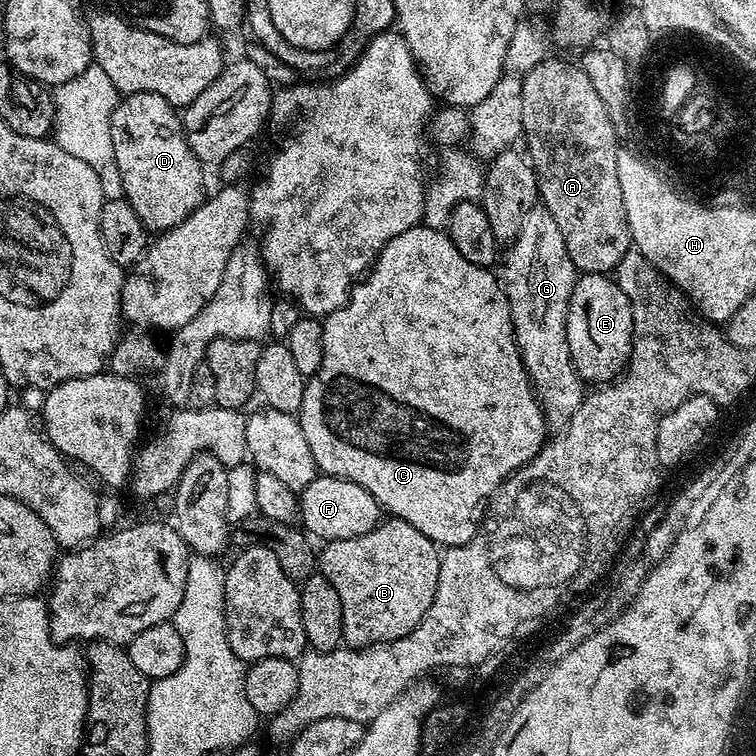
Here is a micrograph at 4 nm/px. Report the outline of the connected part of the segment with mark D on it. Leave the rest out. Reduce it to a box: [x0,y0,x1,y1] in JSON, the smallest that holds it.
[112,94,205,234]

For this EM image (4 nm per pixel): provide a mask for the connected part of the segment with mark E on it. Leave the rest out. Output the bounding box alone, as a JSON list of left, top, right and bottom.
[566,272,633,386]

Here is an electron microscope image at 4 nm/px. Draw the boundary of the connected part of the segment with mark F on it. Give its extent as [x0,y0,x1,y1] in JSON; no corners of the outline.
[299,475,382,542]

